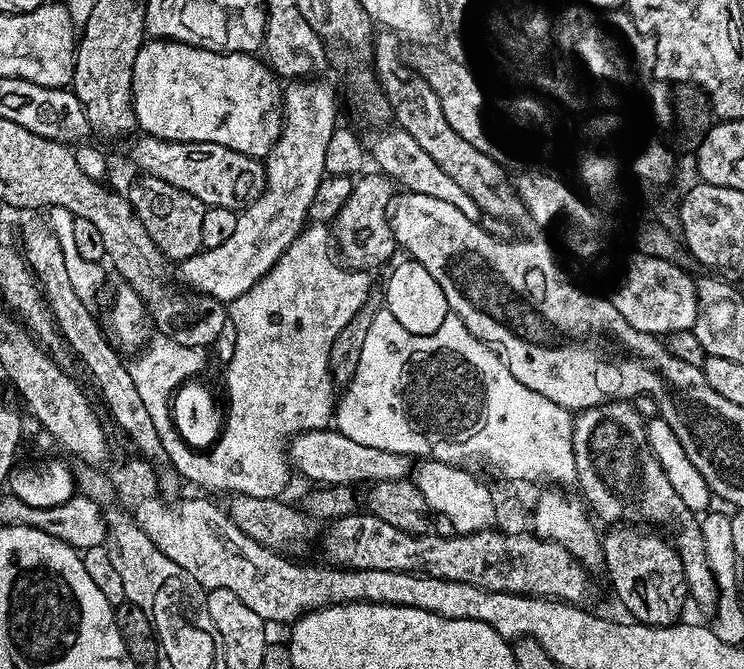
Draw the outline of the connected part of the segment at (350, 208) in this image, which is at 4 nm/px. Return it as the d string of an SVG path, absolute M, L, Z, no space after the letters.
M372 170L369 176L363 176L361 175L353 183L352 193L334 221L334 227L336 227L334 244L338 249L339 259L353 270L380 268L395 252L398 252L390 219L390 205L394 199L394 191L392 192L394 181L391 176L379 170Z

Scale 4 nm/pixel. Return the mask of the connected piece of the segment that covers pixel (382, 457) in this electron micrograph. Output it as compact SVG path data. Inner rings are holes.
M335 430L299 432L292 437L286 451L291 467L301 477L311 482L319 482L324 486L359 486L358 484L364 481L367 483L402 479L407 477L414 468L414 460L411 456L403 456L401 452L378 450L374 446L362 446L362 442L354 442L354 438L346 438Z

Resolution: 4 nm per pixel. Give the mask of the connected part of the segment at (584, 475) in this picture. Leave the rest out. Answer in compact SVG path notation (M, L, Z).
M608 400L575 413L572 445L579 495L597 517L600 515L604 520L612 520L608 522L647 522L676 532L674 547L682 558L689 597L702 607L711 609L717 602L717 586L707 560L701 521L670 486L662 466L646 447L645 425L646 420L636 413L631 403L622 400Z

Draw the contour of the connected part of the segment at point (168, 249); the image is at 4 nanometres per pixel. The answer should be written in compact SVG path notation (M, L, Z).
M141 175L139 179L132 189L127 189L126 195L142 226L146 226L146 234L150 234L158 250L169 261L179 262L195 256L201 251L205 204L194 198L194 194L186 194L186 190L178 190L178 186L170 186L170 182L162 182L162 178Z

